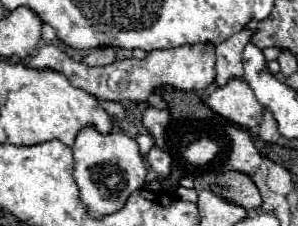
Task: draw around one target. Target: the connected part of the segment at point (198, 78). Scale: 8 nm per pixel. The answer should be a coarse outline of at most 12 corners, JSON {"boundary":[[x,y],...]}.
{"boundary":[[211,43],[149,51],[105,67],[45,45],[27,65],[55,69],[109,101],[215,81]]}

